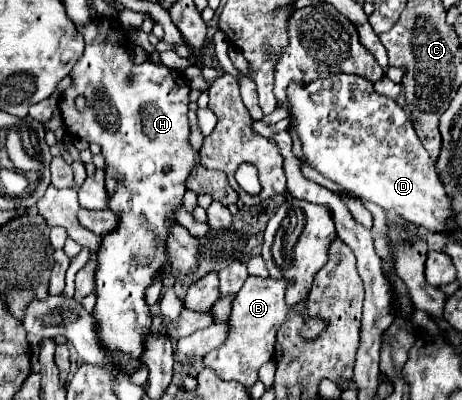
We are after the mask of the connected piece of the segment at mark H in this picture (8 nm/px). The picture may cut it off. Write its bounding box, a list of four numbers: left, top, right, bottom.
[60,18,198,360]

